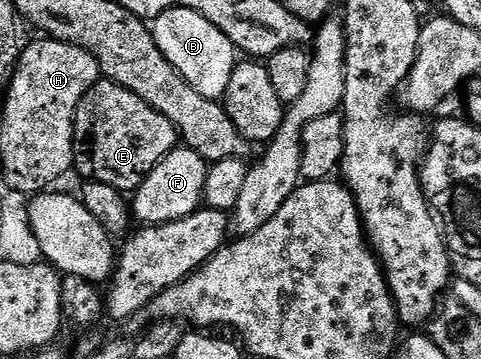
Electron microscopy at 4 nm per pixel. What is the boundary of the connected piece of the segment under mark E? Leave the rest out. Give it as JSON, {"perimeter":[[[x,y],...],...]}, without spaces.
{"perimeter":[[[100,81],[87,90],[75,111],[73,167],[76,172],[79,170],[84,175],[84,180],[103,182],[122,193],[134,193],[143,184],[145,177],[153,173],[155,166],[170,151],[174,151],[179,142],[179,133],[169,121],[169,117],[145,105],[145,101],[141,101],[141,97],[137,97],[129,89],[110,81]]]}

